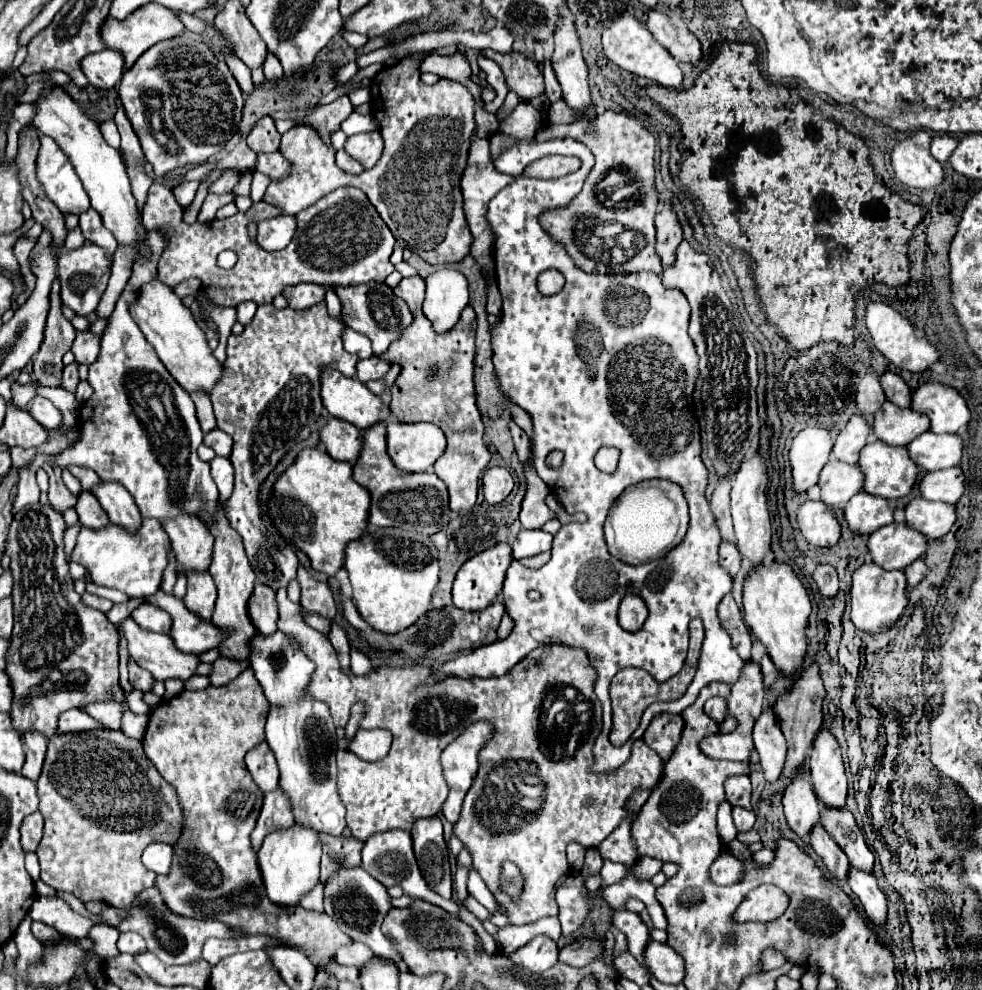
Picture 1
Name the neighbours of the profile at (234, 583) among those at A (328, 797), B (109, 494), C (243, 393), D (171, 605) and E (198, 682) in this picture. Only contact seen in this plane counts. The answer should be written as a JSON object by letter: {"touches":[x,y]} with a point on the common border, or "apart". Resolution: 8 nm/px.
{"A":{"touches":[249,642]},"B":"apart","C":{"touches":[242,543]},"D":{"touches":[223,629]},"E":"apart"}

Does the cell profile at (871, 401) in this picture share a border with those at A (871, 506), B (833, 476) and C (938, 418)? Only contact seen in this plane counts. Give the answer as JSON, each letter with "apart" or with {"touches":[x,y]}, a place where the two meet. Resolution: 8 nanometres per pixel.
{"A":"apart","B":"apart","C":"apart"}

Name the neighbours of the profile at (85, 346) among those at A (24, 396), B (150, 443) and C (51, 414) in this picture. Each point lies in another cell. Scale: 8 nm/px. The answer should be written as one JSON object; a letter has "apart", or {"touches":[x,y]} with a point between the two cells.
{"A":"apart","B":{"touches":[98,351]},"C":"apart"}

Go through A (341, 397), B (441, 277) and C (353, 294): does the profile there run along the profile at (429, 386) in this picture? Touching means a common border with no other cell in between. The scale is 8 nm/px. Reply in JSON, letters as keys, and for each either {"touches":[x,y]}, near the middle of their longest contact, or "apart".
{"A":{"touches":[389,408]},"B":{"touches":[429,319]},"C":{"touches":[407,326]}}

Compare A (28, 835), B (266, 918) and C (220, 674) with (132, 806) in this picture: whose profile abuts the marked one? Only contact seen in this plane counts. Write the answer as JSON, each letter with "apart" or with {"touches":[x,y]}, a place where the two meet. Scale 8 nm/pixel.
{"A":{"touches":[42,830]},"B":{"touches":[171,785]},"C":"apart"}

